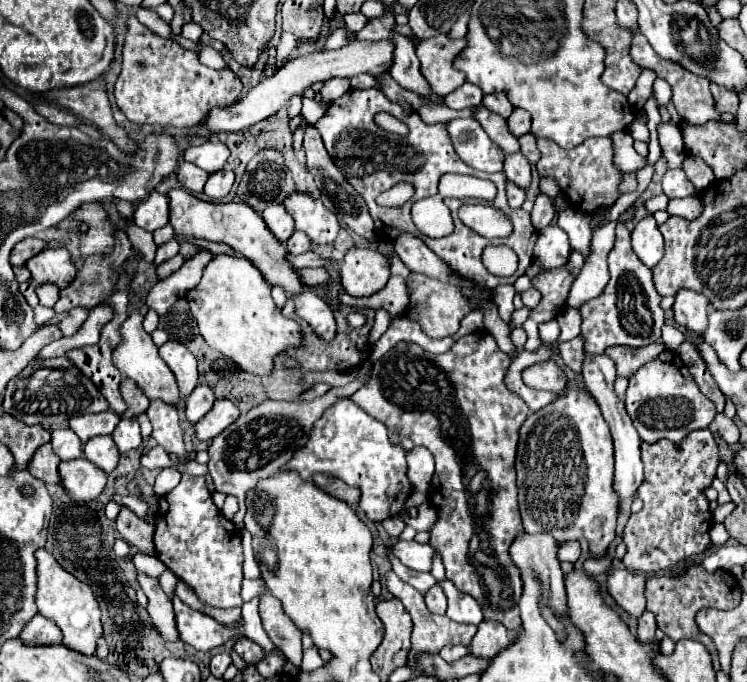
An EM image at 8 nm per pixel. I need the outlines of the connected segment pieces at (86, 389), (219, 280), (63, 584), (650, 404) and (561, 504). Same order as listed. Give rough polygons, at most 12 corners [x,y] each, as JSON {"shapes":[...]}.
{"shapes":[[[68,357],[34,359],[2,409],[26,425],[64,425],[108,401]],[[216,255],[186,299],[204,341],[270,375],[302,347],[246,257]],[[46,549],[36,551],[36,605],[64,645],[94,653],[98,601]],[[676,351],[624,395],[646,443],[680,443],[716,417]],[[582,387],[530,413],[526,533],[614,539],[612,437]]]}

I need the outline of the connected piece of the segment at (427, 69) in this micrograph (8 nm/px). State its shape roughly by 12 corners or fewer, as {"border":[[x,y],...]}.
{"border":[[446,33],[416,43],[434,93],[448,95],[466,81],[454,59],[466,37]]}

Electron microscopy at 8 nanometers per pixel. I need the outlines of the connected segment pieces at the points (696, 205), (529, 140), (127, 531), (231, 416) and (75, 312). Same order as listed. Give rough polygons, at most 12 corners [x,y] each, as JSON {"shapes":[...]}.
{"shapes":[[[700,193],[670,199],[668,213],[686,219],[702,215]],[[526,133],[520,141],[520,151],[532,165],[540,159],[536,137]],[[126,507],[116,529],[134,549],[154,555],[154,525]],[[218,399],[196,423],[196,437],[210,441],[240,415],[228,399]],[[84,307],[72,309],[58,321],[64,335],[74,335],[86,321]]]}

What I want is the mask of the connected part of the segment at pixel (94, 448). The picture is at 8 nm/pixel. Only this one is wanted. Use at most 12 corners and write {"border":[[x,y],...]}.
{"border":[[92,437],[82,453],[106,473],[118,465],[110,437]]}

